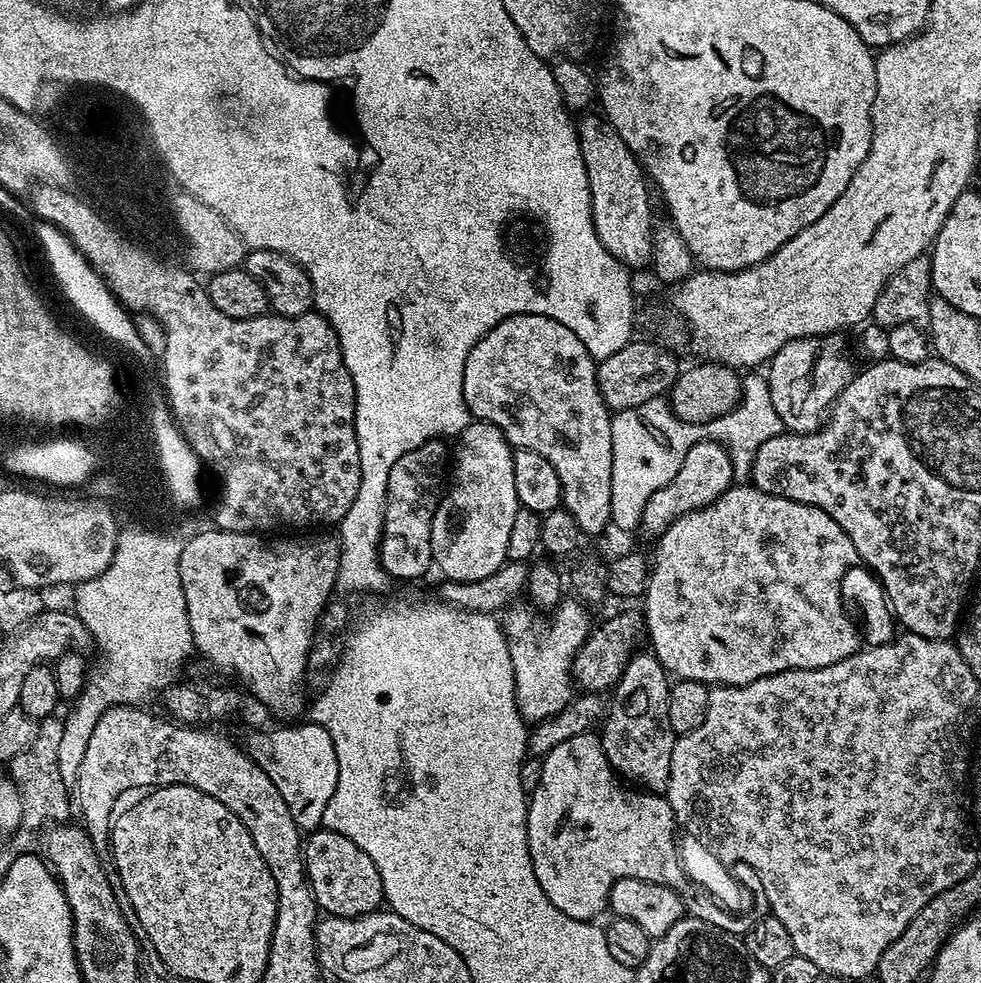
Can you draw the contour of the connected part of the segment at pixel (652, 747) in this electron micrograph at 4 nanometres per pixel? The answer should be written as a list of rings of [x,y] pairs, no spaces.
[[[637,651],[628,659],[626,670],[611,693],[608,715],[602,721],[604,732],[601,731],[599,733],[606,758],[611,762],[617,773],[625,781],[657,794],[667,793],[668,783],[670,782],[670,758],[672,757],[677,737],[676,733],[672,731],[670,718],[668,717],[669,687],[670,676],[660,665],[660,659],[651,651]]]

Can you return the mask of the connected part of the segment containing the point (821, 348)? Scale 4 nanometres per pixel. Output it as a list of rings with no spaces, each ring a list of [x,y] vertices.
[[[839,333],[795,339],[782,346],[769,361],[766,377],[770,398],[787,431],[816,432],[827,420],[837,397],[852,380],[854,367],[844,358],[842,339]]]

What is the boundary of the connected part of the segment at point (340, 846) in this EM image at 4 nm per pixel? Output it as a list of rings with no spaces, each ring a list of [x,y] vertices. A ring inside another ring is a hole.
[[[321,827],[307,833],[302,844],[304,872],[308,875],[308,887],[316,899],[317,909],[329,916],[365,916],[377,911],[382,904],[382,889],[378,866],[350,838],[334,834]],[[325,908],[325,909],[324,909]]]

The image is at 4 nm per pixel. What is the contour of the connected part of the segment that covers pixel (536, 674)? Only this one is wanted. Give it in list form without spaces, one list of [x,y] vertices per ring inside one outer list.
[[[561,599],[551,609],[549,620],[528,602],[513,603],[503,613],[504,637],[508,640],[510,662],[514,666],[516,705],[525,721],[539,722],[550,718],[574,699],[572,663],[582,642],[586,642],[594,620],[588,617],[589,609],[579,599],[568,599]]]

